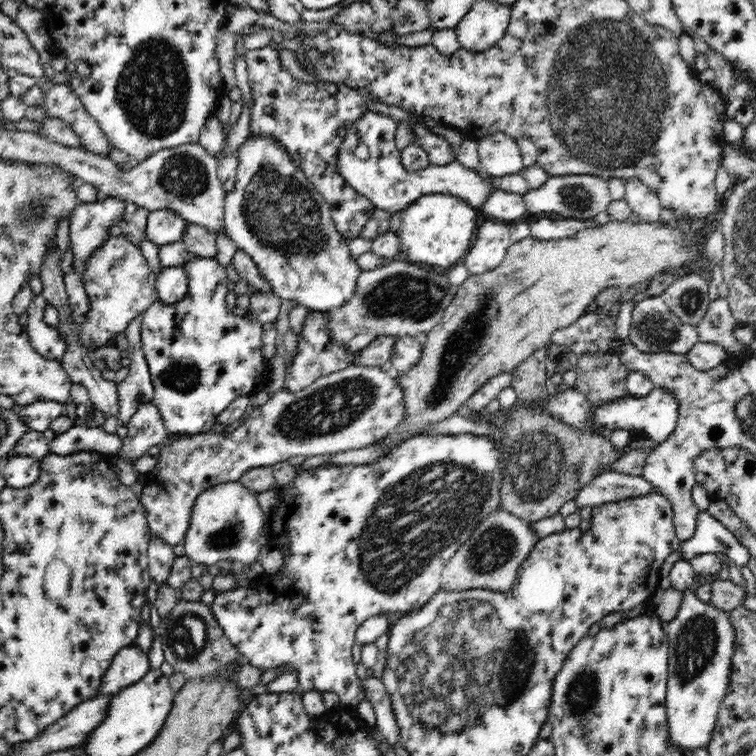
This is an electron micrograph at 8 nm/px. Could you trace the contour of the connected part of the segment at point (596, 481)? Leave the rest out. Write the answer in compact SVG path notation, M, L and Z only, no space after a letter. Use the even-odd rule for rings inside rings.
M608 471L596 476L589 484L586 484L575 500L578 510L580 510L584 507L596 508L600 504L644 496L650 492L657 492L657 488L648 483L648 480L642 475Z

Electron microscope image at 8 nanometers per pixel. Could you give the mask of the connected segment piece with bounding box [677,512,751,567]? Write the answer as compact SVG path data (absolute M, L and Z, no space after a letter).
M701 512L698 514L696 526L694 534L688 540L680 541L678 546L677 551L683 554L684 560L689 561L696 555L708 554L708 552L720 554L741 567L750 560L750 551L716 518Z

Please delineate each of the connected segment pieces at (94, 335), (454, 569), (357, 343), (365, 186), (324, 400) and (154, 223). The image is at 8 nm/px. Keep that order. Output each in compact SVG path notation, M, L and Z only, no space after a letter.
M124 235L111 238L92 252L86 260L86 272L81 275L89 297L89 312L80 324L80 341L90 352L92 345L114 344L114 336L125 332L128 323L157 301L155 280L157 274L150 269L141 248L134 246Z
M502 508L496 510L481 522L443 568L441 589L444 591L489 589L499 592L512 589L517 580L519 566L528 558L538 540L540 538L535 538L531 524L524 523Z
M386 261L378 268L364 270L356 278L356 290L344 306L324 311L328 319L330 337L340 341L348 351L358 353L372 340L381 336L414 336L423 339L442 320L445 308L452 302L457 286L452 285L448 274L438 274L436 270L426 270L413 263Z
M369 110L348 128L338 148L340 149L338 171L346 183L352 186L358 194L368 198L374 208L387 210L391 214L404 210L417 198L427 194L449 194L461 198L472 208L482 209L482 204L495 191L490 181L492 176L480 168L468 169L456 160L445 165L431 164L428 171L410 172L402 164L401 150L394 142L395 132L396 121L392 117Z
M354 364L316 379L299 392L288 392L285 388L276 391L228 435L209 432L190 435L169 433L169 438L162 444L161 452L156 457L159 464L152 473L146 474L146 484L140 496L150 534L162 538L172 547L176 546L188 532L196 498L206 490L223 483L237 482L252 468L271 468L295 456L334 456L338 452L365 448L388 437L404 418L404 389L396 383L394 373L382 371L380 367Z
M172 209L150 211L145 236L158 247L180 242L184 238L186 223L188 222Z

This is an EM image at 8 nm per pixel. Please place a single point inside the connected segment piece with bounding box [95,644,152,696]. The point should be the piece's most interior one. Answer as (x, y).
(130, 664)

